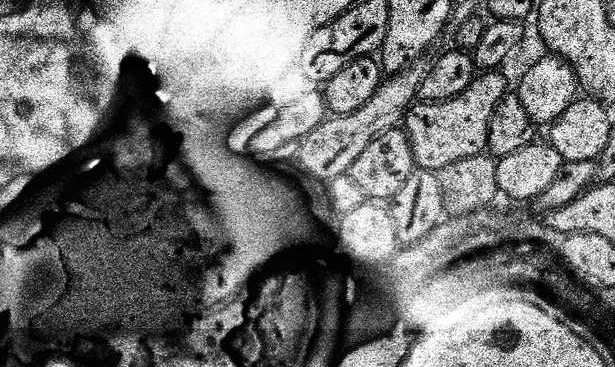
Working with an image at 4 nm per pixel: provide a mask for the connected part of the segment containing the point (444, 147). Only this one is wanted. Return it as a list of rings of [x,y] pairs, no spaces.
[[[484,71],[454,99],[413,104],[406,118],[406,132],[416,150],[416,164],[422,169],[443,171],[448,165],[485,152],[490,135],[490,119],[498,103],[510,92],[500,71]]]

